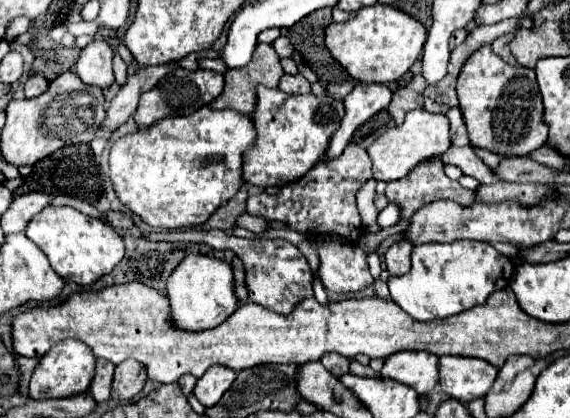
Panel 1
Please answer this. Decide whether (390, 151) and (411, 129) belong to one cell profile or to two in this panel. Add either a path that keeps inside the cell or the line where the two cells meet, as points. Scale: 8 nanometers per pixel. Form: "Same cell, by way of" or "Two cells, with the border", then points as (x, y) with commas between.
Same cell, by way of (400, 136)

